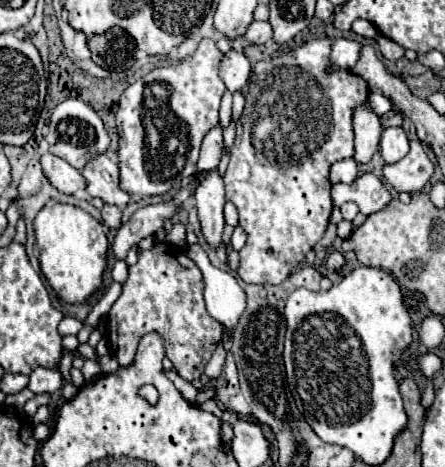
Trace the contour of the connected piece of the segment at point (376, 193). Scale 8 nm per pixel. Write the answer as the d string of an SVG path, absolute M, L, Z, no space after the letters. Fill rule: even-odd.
M363 174L349 186L335 184L331 188L331 198L333 198L333 206L337 206L337 208L341 204L353 200L365 216L385 210L389 206L389 202L393 200L389 190L383 186L383 182L373 174Z

